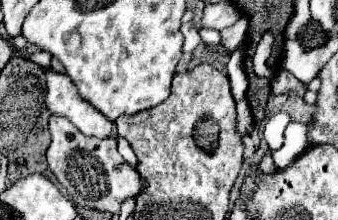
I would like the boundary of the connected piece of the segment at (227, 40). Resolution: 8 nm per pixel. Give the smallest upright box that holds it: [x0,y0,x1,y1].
[220,16,248,52]

